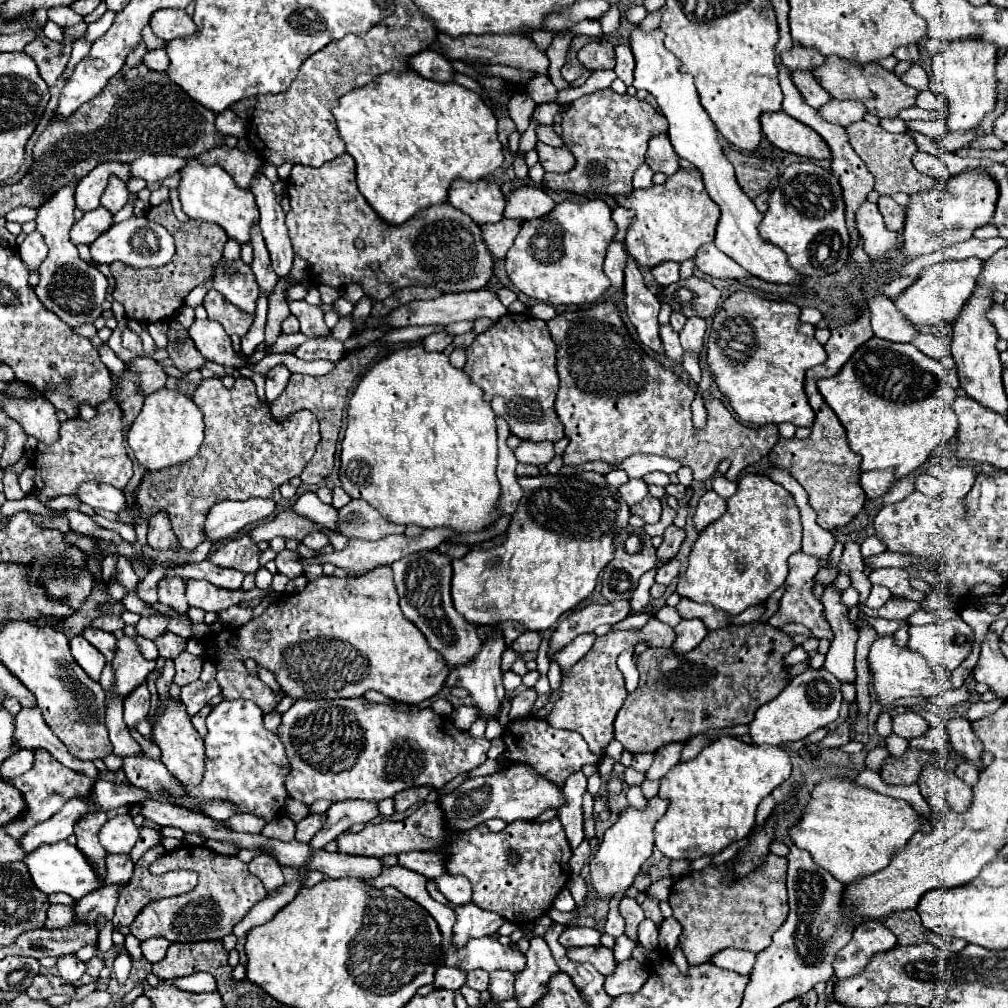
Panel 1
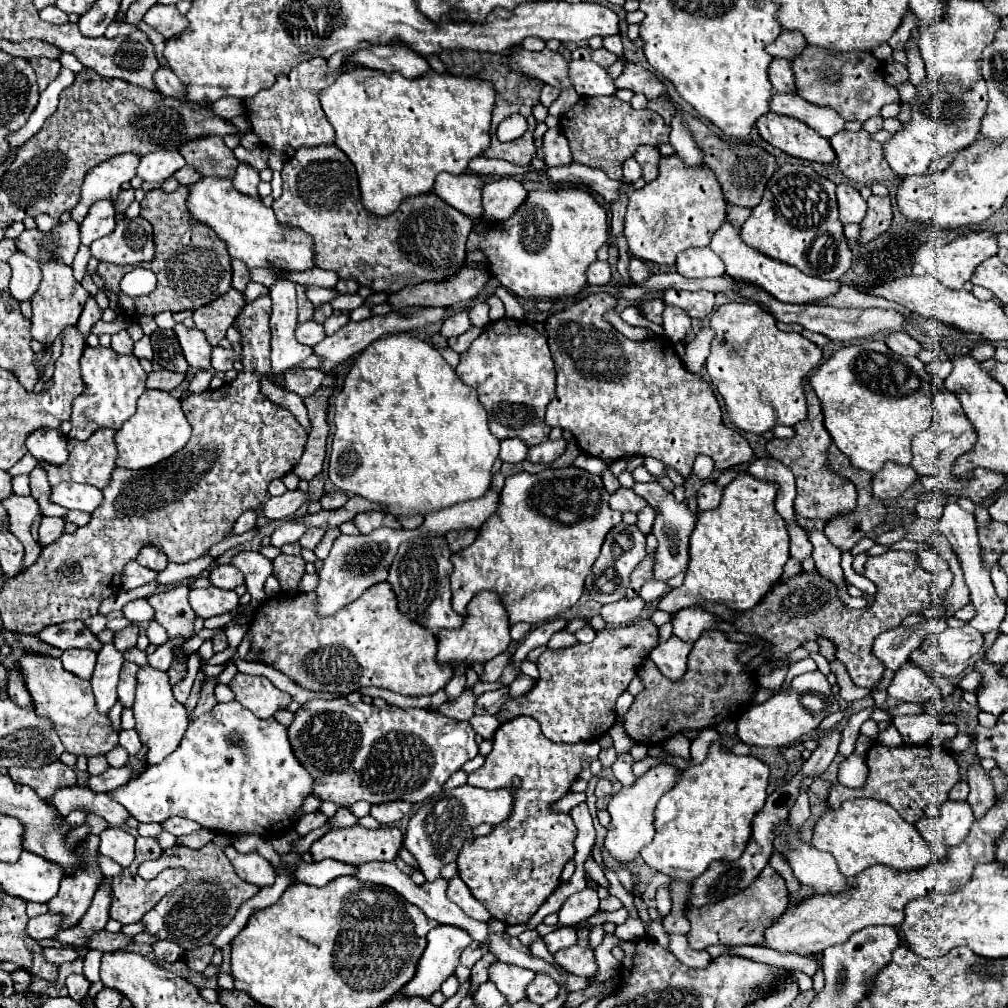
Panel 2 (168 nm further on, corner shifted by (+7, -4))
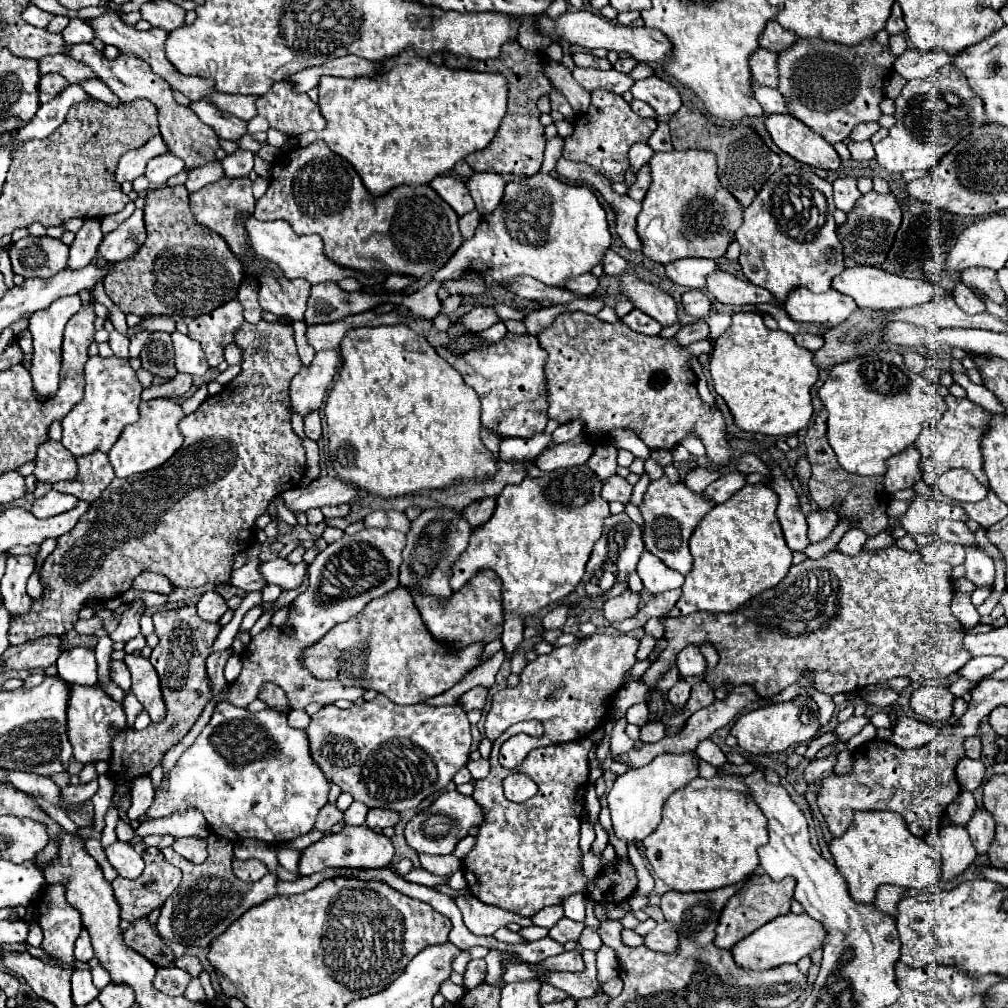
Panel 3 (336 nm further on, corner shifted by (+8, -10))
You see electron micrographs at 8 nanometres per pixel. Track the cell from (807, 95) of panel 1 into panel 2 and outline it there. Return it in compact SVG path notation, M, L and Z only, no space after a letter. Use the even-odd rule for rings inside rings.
M772 60L768 72L770 72L770 82L776 94L796 94L794 72L788 60Z

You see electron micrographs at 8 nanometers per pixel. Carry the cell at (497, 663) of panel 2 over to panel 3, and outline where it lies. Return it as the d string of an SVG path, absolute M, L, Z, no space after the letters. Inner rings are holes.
M475 686L471 688L469 692L465 692L461 698L459 698L459 704L461 708L465 708L465 712L471 712L471 710L483 710L485 704L487 704L487 690L483 686Z

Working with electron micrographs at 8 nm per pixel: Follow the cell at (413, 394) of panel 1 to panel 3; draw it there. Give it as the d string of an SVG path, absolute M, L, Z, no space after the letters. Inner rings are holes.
M407 324L347 330L341 342L341 360L343 366L339 370L339 380L325 402L325 418L329 456L343 482L353 482L381 498L395 498L419 490L447 488L455 482L479 480L497 470L497 460L481 458L479 396L463 382L461 374Z

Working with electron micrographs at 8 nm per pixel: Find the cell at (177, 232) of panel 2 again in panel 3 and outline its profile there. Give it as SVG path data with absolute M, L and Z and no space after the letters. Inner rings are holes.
M163 186L149 190L145 196L145 226L147 226L147 240L139 248L139 252L119 262L113 272L107 274L103 280L105 294L125 312L125 314L137 314L137 316L149 316L149 314L165 314L165 316L203 316L211 310L219 308L221 304L227 304L237 296L237 288L241 286L241 280L245 278L243 264L235 258L235 254L229 250L227 242L213 230L203 228L195 222L191 208L189 208L189 192L183 186Z

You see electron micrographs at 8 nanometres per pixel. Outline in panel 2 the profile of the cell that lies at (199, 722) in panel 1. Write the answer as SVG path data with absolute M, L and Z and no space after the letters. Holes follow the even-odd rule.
M208 678L208 682L204 684L204 688L202 688L202 694L200 694L200 702L196 704L196 708L190 712L190 720L196 720L196 718L200 718L202 714L206 714L206 712L210 712L218 702L216 702L216 698L214 698L214 686L216 686L216 680L214 678Z

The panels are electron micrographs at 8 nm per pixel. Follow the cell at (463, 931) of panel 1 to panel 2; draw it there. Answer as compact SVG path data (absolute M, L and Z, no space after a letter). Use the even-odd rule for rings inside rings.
M440 924L430 930L428 946L418 962L416 976L402 988L398 996L404 994L430 998L430 994L440 990L440 984L454 974L462 950L470 944L470 934L466 934L466 930L458 930L458 926Z

